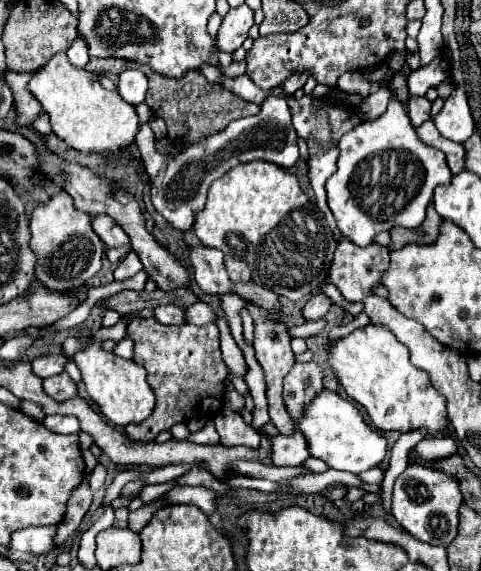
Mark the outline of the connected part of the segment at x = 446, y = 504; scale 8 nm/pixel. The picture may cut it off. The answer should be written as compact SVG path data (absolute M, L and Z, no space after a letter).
M414 464L408 466L396 478L392 494L392 516L402 526L402 530L406 530L408 534L426 544L442 548L448 548L448 544L452 544L458 532L460 506L462 506L462 492L458 482L440 470Z

